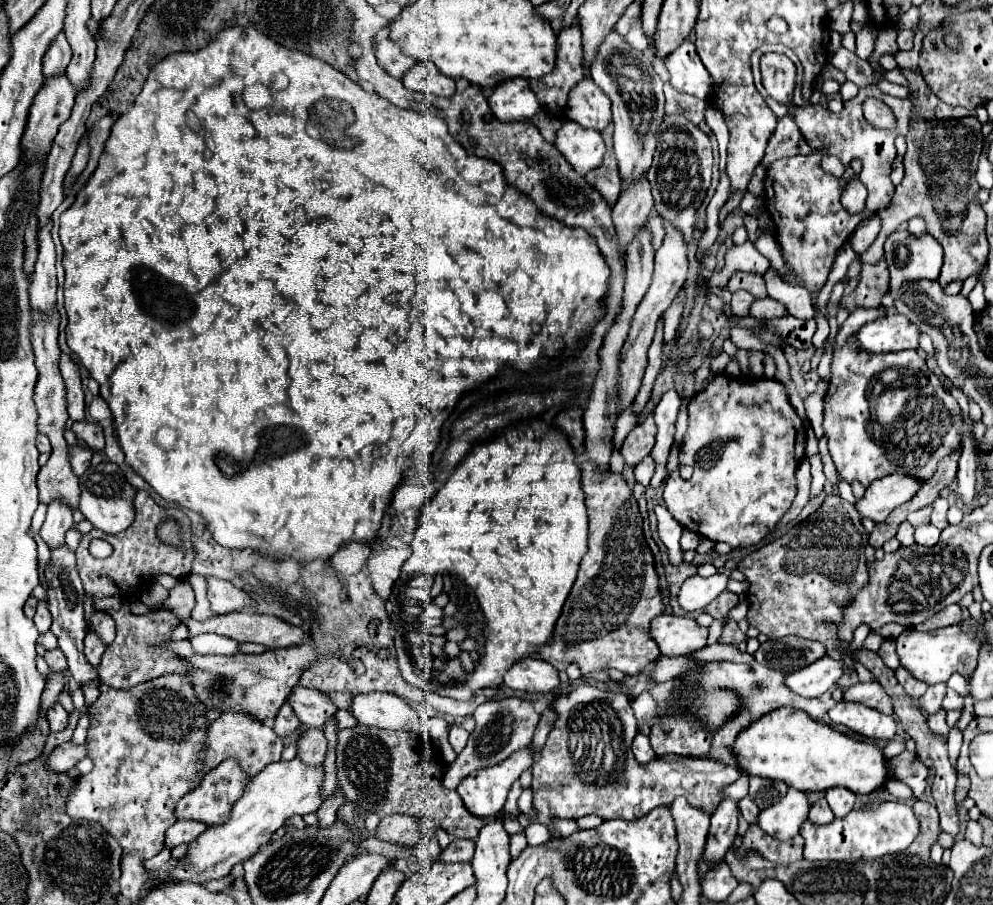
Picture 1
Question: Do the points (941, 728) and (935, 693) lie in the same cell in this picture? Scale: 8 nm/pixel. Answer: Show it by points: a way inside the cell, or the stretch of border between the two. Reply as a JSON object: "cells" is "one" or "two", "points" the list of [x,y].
{"cells":"two","points":[[926,716],[937,713],[937,711],[940,711],[941,708]]}

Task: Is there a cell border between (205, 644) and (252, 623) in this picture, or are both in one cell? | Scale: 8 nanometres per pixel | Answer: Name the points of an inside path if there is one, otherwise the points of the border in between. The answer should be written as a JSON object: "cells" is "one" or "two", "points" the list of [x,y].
{"cells":"two","points":[[190,640],[193,637],[196,637],[200,634],[212,633],[215,635],[223,636],[224,638],[233,639],[233,641],[236,641],[239,644]]}

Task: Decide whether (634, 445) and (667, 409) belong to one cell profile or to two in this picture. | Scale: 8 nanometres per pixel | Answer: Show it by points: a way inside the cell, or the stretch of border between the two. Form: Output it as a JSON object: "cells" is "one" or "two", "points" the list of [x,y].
{"cells":"two","points":[[650,456],[652,448],[654,447],[656,441],[655,417],[653,417],[652,414]]}

